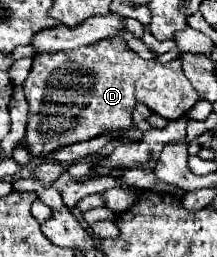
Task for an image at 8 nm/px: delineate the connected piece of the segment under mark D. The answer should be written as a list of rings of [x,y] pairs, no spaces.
[[[120,36],[103,38],[79,50],[41,54],[33,60],[33,70],[23,90],[29,104],[25,144],[33,158],[91,140],[103,132],[129,128],[131,112],[137,104],[145,104],[165,120],[177,120],[199,100],[181,70],[179,58],[167,62],[167,66],[157,60],[143,60]]]

